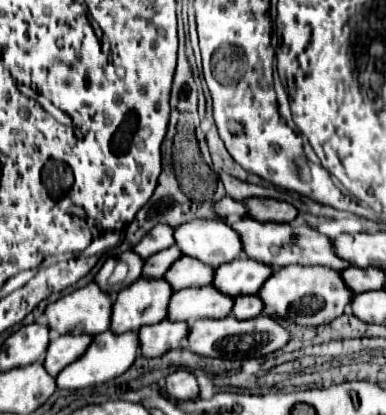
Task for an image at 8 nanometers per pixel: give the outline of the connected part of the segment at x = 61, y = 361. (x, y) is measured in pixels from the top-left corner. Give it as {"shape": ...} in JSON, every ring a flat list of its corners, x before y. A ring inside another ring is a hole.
{"shape":[[58,336,56,340,52,340,42,362,46,372,56,378,62,368,72,364,74,360,78,360,78,356,82,356,82,352,86,352,86,348,90,346,90,338,92,336]]}

